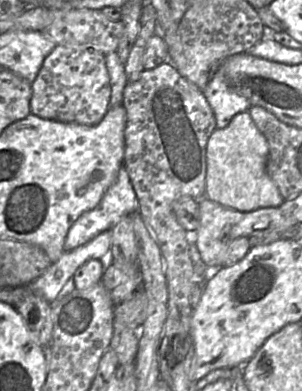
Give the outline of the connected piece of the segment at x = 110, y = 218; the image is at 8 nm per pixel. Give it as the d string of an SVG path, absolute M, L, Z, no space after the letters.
M123 166L99 204L84 212L70 227L65 239L65 251L71 251L101 232L111 230L122 218L138 210L139 201Z

